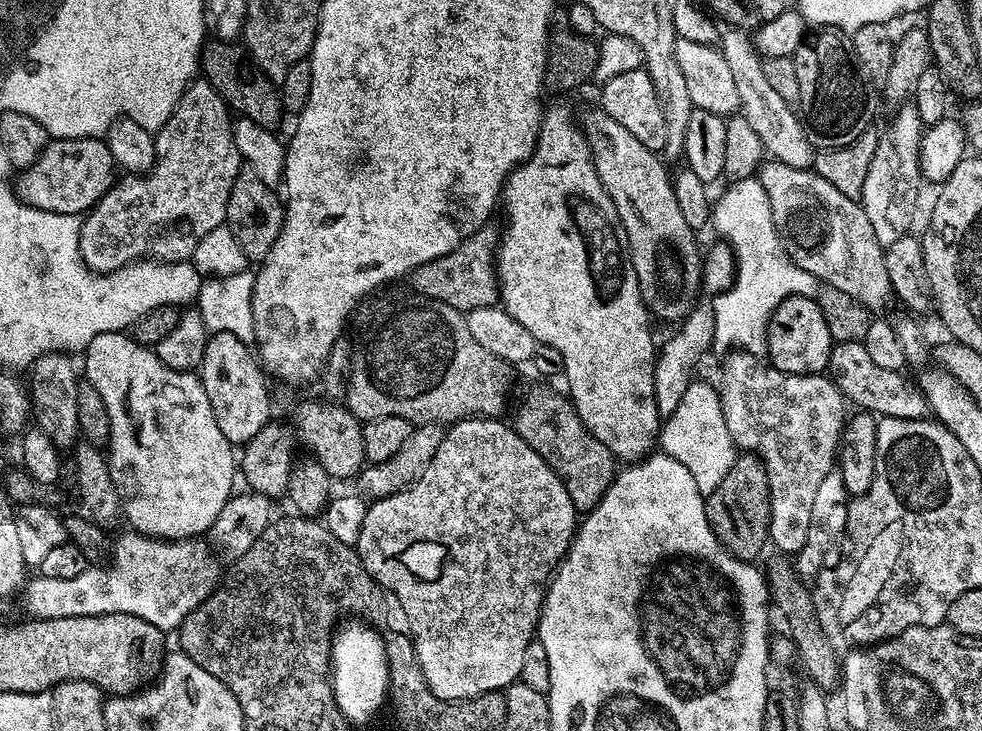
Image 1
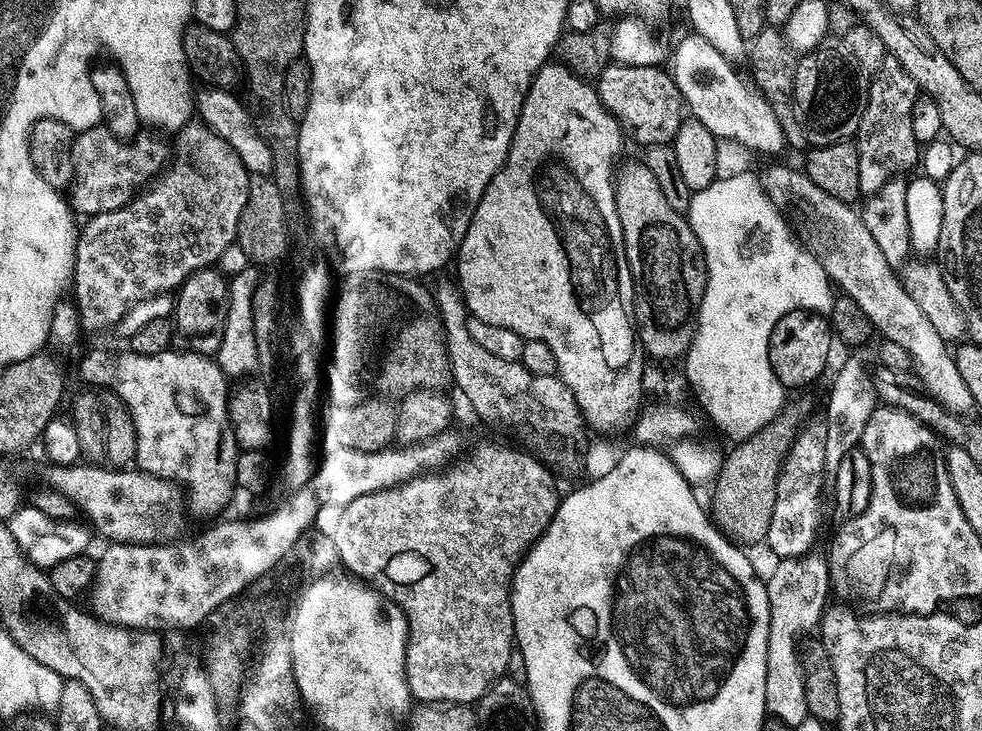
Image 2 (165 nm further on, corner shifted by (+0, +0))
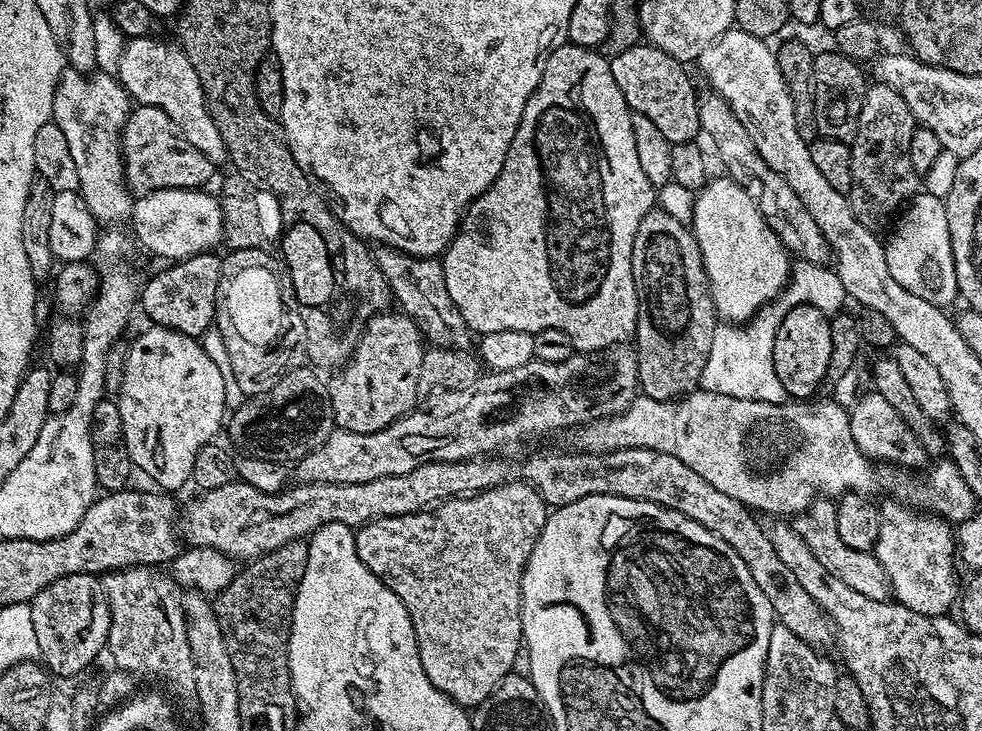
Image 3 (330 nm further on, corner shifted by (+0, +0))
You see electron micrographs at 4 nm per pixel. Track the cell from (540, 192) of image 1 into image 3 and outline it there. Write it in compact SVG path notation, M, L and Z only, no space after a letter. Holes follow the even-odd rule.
M571 42L558 46L550 54L542 70L542 78L534 94L526 102L522 122L518 122L518 130L510 142L506 162L502 162L498 178L465 210L464 217L460 219L460 226L456 230L456 237L442 253L446 290L450 293L454 306L458 306L458 314L462 314L462 318L473 333L483 334L494 330L522 330L533 333L553 328L562 330L562 334L570 338L576 352L597 352L615 344L631 341L635 337L638 294L632 273L634 234L638 234L642 218L647 212L652 211L657 203L657 189L652 187L650 178L646 178L642 165L638 162L638 154L634 147L632 114L633 111L628 107L626 98L622 98L622 90L618 90L618 82L614 82L609 57L595 48L583 48Z

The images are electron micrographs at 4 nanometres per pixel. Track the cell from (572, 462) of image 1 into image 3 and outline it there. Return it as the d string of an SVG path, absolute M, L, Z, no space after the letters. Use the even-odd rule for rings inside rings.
M376 244L371 249L371 256L385 275L399 311L412 319L429 345L440 350L468 350L473 347L473 333L462 314L458 314L458 306L454 306L450 293L446 290L444 265L439 259L431 256L411 256L385 244Z

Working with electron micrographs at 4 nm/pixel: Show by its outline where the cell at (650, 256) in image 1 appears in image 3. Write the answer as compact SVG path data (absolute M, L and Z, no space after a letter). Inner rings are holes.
M653 207L642 218L638 234L634 234L632 273L638 294L634 347L638 362L639 391L655 400L679 400L700 388L703 366L710 356L711 343L718 327L716 307L708 289L708 275L691 227L678 218L671 217L661 207Z

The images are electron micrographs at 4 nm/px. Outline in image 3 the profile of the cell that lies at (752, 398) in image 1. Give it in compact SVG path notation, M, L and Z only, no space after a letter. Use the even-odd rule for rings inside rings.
M817 498L813 500L805 512L799 513L795 517L794 527L797 534L814 550L814 558L834 574L834 578L842 578L846 586L854 586L858 594L866 594L866 598L875 600L887 600L890 596L886 570L882 570L882 562L872 552L863 552L862 550L852 550L842 542L842 537L838 535L838 518L836 517L836 505L831 499Z

